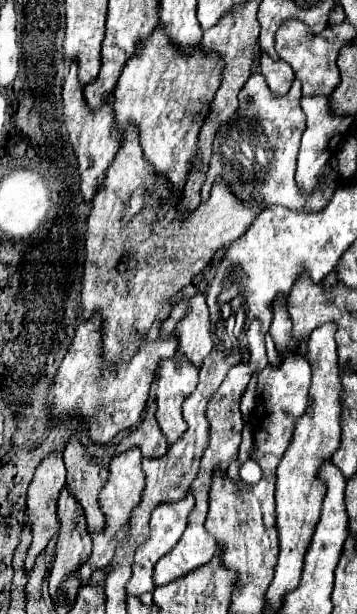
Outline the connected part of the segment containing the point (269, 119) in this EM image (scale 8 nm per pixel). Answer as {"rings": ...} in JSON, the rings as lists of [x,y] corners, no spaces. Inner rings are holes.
{"rings":[[[254,73],[240,91],[240,110],[236,118],[224,124],[214,140],[214,152],[210,160],[210,168],[206,174],[206,182],[202,186],[202,198],[206,200],[210,194],[210,186],[216,176],[222,176],[228,186],[238,194],[244,202],[260,200],[264,208],[268,206],[284,206],[288,210],[324,210],[328,198],[332,198],[332,190],[324,186],[324,190],[314,190],[314,196],[304,198],[300,188],[296,186],[294,170],[298,158],[300,136],[304,132],[304,112],[300,108],[302,88],[300,80],[294,80],[290,92],[286,96],[276,98],[271,93],[261,73]]]}

